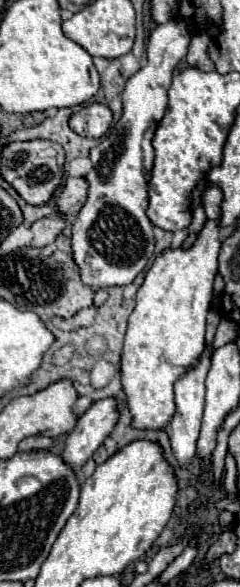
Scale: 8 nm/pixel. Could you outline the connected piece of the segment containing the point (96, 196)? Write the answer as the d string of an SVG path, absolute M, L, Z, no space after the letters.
M170 19L152 31L146 47L148 65L128 79L122 93L124 113L120 121L102 143L90 151L94 163L92 171L86 175L90 191L88 201L72 225L72 251L82 281L94 289L130 285L154 255L154 231L146 215L148 181L154 165L152 139L166 113L172 73L186 55L188 43L190 31L186 23L178 23L178 19Z

